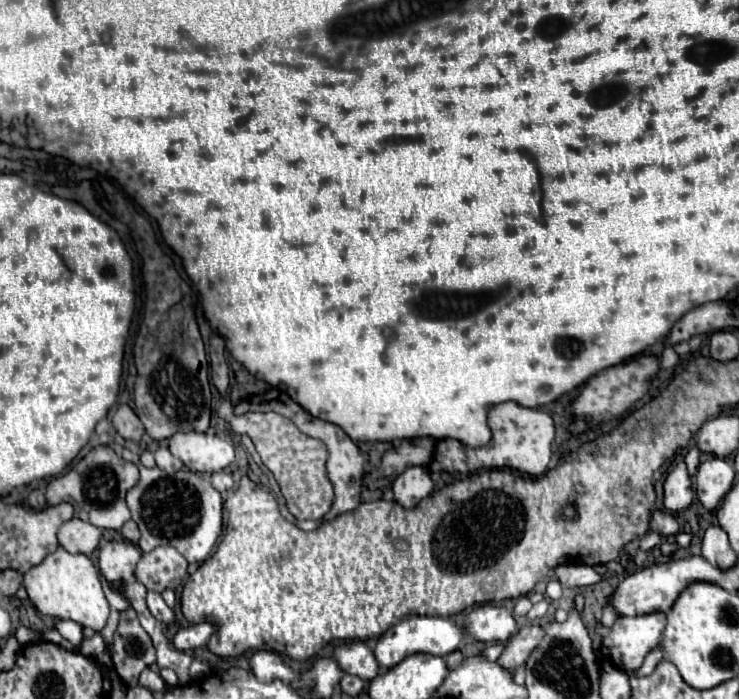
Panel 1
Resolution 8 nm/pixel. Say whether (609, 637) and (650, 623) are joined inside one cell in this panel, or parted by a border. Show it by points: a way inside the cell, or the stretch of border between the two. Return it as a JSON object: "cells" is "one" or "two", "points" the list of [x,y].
{"cells":"one","points":[[622,637]]}

